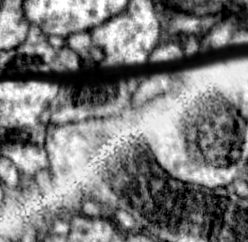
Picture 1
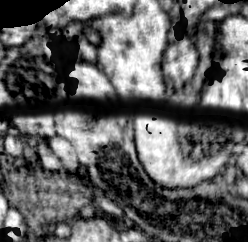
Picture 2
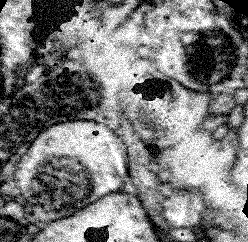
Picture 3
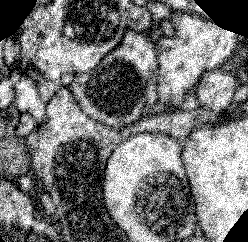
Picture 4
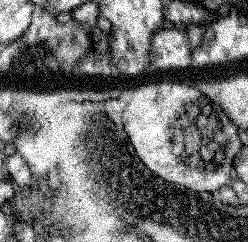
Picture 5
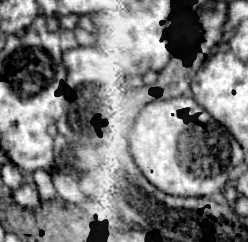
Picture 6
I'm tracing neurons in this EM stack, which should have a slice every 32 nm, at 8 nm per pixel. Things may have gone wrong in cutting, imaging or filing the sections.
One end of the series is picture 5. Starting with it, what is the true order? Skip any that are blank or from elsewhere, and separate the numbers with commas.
5, 1, 4, 3, 2, 6

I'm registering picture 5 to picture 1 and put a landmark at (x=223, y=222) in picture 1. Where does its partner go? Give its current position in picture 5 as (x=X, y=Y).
(x=208, y=227)

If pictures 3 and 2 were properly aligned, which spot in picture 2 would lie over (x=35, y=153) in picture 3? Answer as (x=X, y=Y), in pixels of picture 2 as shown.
(x=187, y=176)

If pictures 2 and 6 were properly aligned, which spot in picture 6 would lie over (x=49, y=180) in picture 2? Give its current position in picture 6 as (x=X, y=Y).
(x=46, y=211)

